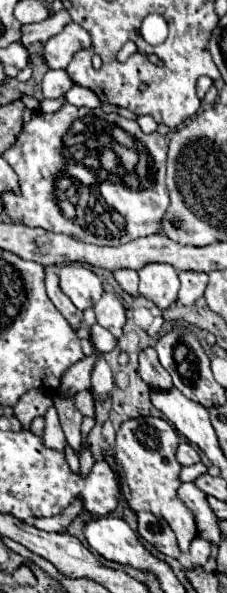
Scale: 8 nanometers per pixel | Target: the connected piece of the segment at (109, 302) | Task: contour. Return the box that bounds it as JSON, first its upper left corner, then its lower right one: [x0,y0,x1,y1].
[94,292,126,338]

